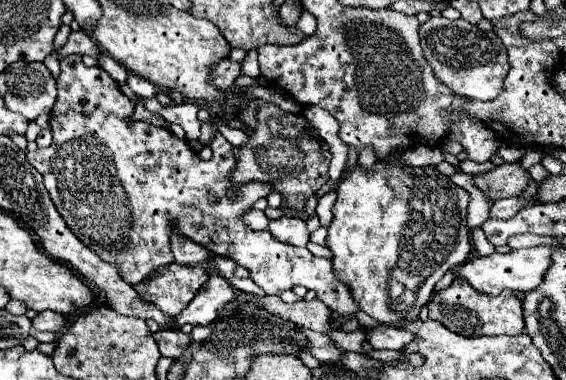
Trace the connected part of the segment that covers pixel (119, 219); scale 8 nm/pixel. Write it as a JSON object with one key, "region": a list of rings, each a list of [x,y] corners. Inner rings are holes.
{"region":[[[66,56],[60,60],[58,100],[54,104],[50,120],[54,142],[50,148],[26,152],[28,162],[42,174],[44,186],[50,192],[50,198],[68,228],[104,262],[116,266],[122,280],[128,280],[128,284],[138,284],[158,266],[174,262],[174,256],[170,252],[170,220],[176,220],[178,230],[186,238],[206,246],[218,256],[232,258],[236,264],[248,268],[250,278],[266,294],[292,290],[292,286],[300,284],[308,290],[314,290],[318,298],[338,314],[356,314],[360,310],[356,308],[348,286],[336,280],[336,274],[332,272],[332,262],[328,258],[316,258],[306,248],[280,244],[268,232],[254,232],[242,222],[242,214],[248,212],[260,196],[266,198],[272,188],[262,182],[250,182],[240,186],[236,200],[230,200],[226,196],[226,188],[230,186],[228,174],[230,170],[234,170],[236,158],[234,146],[220,132],[215,132],[215,138],[210,143],[212,158],[204,162],[188,146],[186,140],[178,140],[166,128],[152,126],[150,122],[134,122],[132,126],[126,126],[124,116],[130,116],[132,110],[134,102],[120,90],[118,82],[112,80],[106,70],[102,70],[100,66],[84,66],[80,56]],[[208,192],[216,192],[220,202],[212,204],[208,200]]]}

